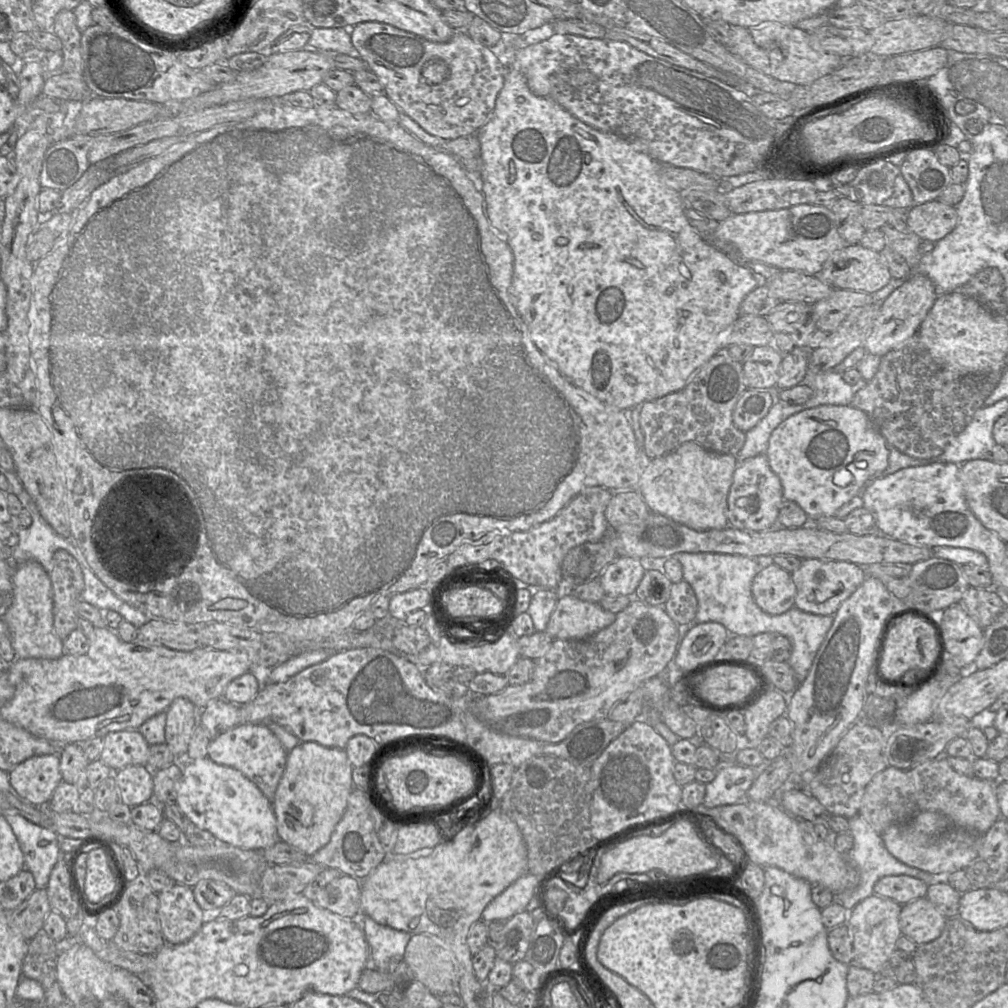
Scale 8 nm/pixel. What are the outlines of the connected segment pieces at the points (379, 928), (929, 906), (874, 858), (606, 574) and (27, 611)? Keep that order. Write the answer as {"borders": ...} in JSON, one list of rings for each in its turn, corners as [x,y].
{"borders":[[[[360,913],[353,921],[363,931],[370,947],[372,966],[367,968],[387,972],[392,964],[402,960],[411,934],[380,925],[363,913]]],[[[926,897],[902,905],[899,917],[901,933],[917,945],[937,939],[947,918]]],[[[859,814],[849,818],[848,823],[849,833],[853,836],[854,845],[845,857],[858,870],[860,875],[860,881],[857,887],[836,895],[836,900],[848,911],[851,911],[859,902],[874,894],[873,887],[875,883],[885,876],[908,875],[921,879],[927,885],[937,883],[939,880],[944,880],[943,878],[936,877],[928,872],[910,867],[896,859],[886,849],[881,835],[878,834]]],[[[617,557],[607,565],[599,581],[607,596],[633,596],[645,571],[640,559]]],[[[28,560],[14,565],[12,583],[13,602],[2,618],[8,625],[17,658],[60,658],[64,654],[63,640],[54,629],[53,590],[48,573],[39,562]]]]}

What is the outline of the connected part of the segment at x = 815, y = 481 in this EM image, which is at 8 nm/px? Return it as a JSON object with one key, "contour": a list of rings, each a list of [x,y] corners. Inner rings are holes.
{"contour":[[[820,405],[794,414],[780,423],[769,438],[766,457],[771,470],[781,481],[784,500],[790,500],[797,503],[805,511],[810,520],[816,520],[822,516],[835,516],[836,511],[840,507],[849,502],[861,491],[863,492],[865,485],[870,482],[875,475],[879,475],[887,468],[889,450],[885,438],[863,411],[852,405]]]}

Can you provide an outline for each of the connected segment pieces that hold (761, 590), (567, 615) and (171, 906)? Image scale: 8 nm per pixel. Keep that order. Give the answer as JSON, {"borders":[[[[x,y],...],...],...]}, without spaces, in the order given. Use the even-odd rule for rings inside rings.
{"borders":[[[[773,563],[761,569],[752,581],[752,596],[767,614],[780,615],[794,606],[796,587],[791,573]]],[[[563,593],[552,612],[546,632],[553,639],[583,639],[611,625],[616,614],[605,610],[599,603],[582,601],[571,593]]],[[[176,883],[170,889],[157,893],[158,919],[167,944],[178,945],[189,941],[202,927],[204,911],[197,904],[192,888]]]]}

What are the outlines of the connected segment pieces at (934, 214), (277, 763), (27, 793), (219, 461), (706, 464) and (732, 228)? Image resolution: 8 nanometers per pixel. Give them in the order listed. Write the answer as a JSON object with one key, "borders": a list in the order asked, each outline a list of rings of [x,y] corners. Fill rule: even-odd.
{"borders":[[[[940,200],[913,205],[906,214],[906,223],[922,240],[937,242],[957,225],[958,215],[954,206]]],[[[240,723],[210,741],[207,757],[217,764],[241,771],[272,804],[285,769],[287,753],[266,724]]],[[[58,754],[32,756],[9,772],[10,785],[21,799],[35,806],[46,806],[62,782]]],[[[317,125],[283,131],[237,130],[216,137],[170,165],[147,185],[130,192],[96,214],[76,238],[51,294],[51,302],[50,359],[55,375],[56,395],[93,455],[103,462],[106,469],[117,469],[121,473],[142,468],[163,468],[181,476],[197,496],[207,536],[217,559],[240,574],[252,591],[265,602],[291,614],[327,612],[356,597],[387,590],[398,579],[402,569],[413,564],[415,549],[433,520],[448,513],[485,516],[530,513],[550,498],[550,494],[576,462],[577,434],[568,406],[562,396],[527,361],[520,331],[496,295],[480,261],[473,217],[448,183],[424,162],[372,139],[334,141]]],[[[686,442],[663,456],[646,460],[638,491],[649,510],[697,531],[727,527],[728,493],[737,455],[716,453]]],[[[799,204],[780,210],[731,214],[719,222],[716,240],[734,245],[741,258],[757,261],[779,270],[817,275],[826,260],[849,245],[839,234],[838,223],[831,209],[814,204]]]]}

